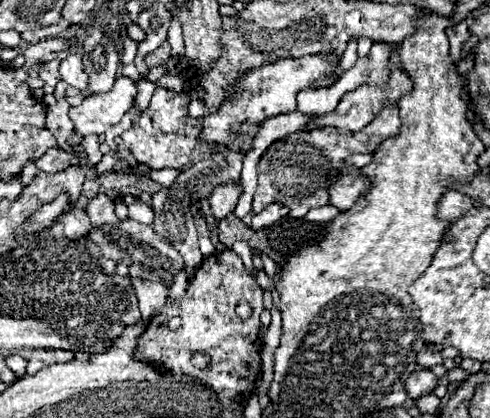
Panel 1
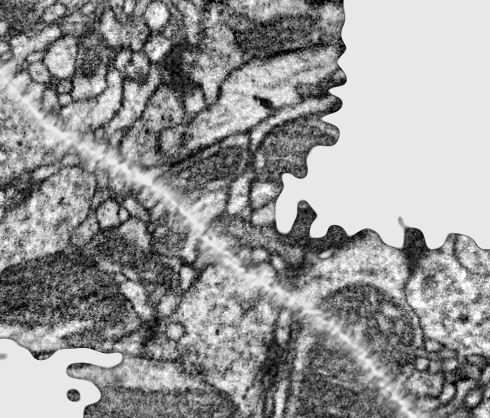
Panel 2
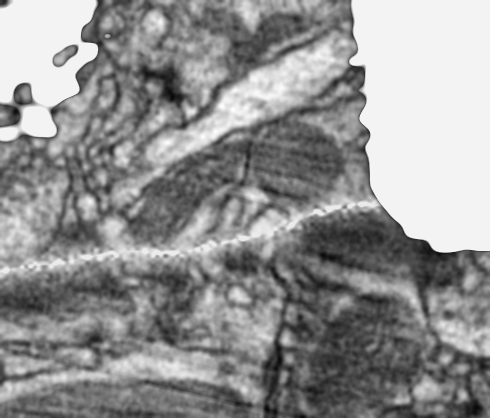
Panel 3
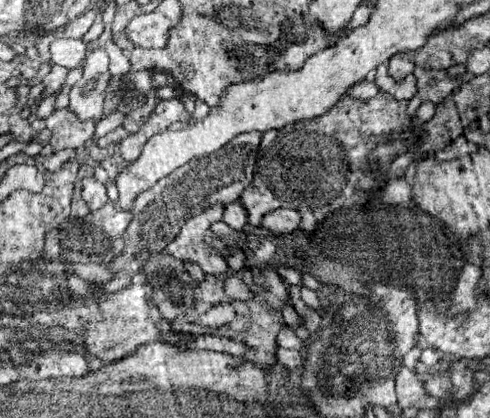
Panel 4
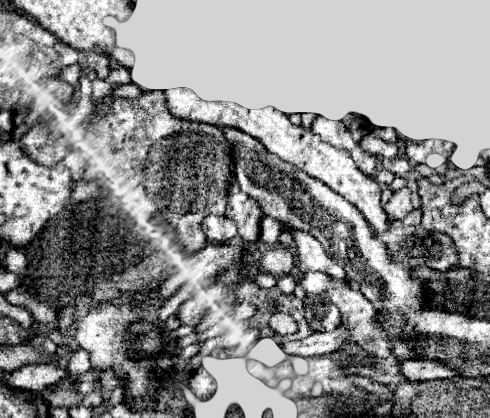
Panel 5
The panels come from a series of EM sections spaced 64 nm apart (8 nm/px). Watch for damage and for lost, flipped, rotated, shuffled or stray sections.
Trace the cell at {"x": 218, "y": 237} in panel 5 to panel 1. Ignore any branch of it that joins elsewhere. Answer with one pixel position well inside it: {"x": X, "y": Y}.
{"x": 272, "y": 213}

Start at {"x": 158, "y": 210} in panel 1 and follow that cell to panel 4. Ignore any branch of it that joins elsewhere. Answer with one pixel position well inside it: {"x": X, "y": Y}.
{"x": 219, "y": 180}

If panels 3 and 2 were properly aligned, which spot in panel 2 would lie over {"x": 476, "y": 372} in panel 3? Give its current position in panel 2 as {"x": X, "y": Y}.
{"x": 462, "y": 368}

